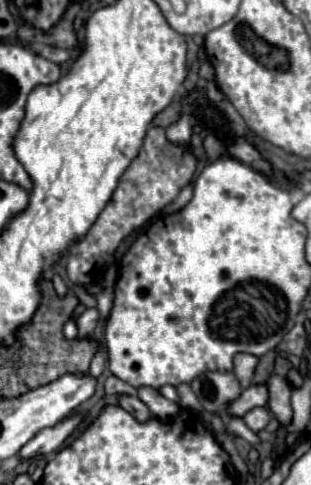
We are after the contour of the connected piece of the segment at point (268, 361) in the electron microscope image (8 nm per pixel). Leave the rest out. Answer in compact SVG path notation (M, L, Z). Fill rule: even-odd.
M274 353L262 355L254 373L254 383L266 383L272 373L274 373Z

